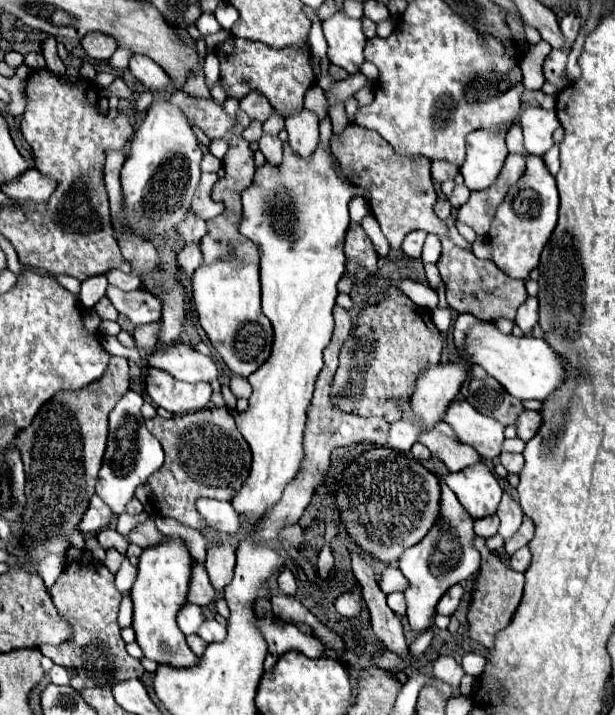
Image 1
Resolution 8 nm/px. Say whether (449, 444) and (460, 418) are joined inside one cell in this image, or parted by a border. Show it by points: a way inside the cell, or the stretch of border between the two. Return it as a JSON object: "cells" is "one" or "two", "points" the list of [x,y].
{"cells":"two","points":[[443,422],[448,423],[455,430],[456,436],[464,444],[475,448],[476,452],[483,458],[483,461]]}

